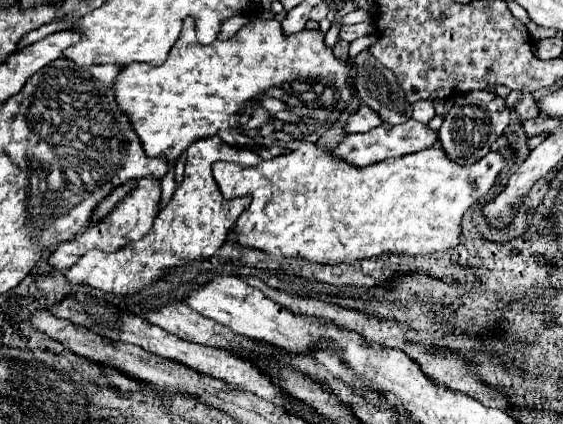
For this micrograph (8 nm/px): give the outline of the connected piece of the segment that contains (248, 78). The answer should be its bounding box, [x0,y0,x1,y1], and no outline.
[113,17,355,209]

